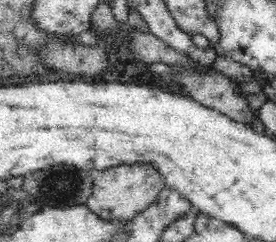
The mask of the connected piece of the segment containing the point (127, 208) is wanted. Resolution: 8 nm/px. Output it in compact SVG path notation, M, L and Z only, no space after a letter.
M151 163L119 164L105 169L101 179L93 182L87 208L106 221L129 221L137 213L151 206L166 187L163 175Z

